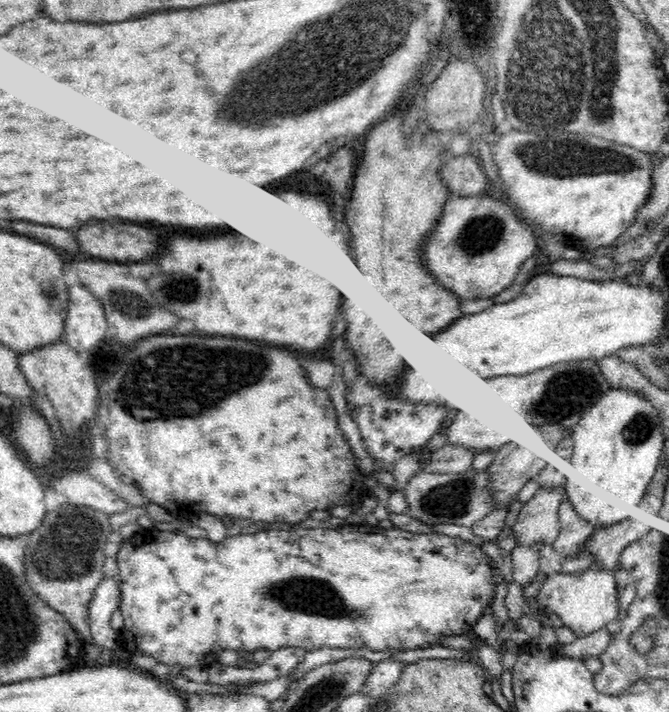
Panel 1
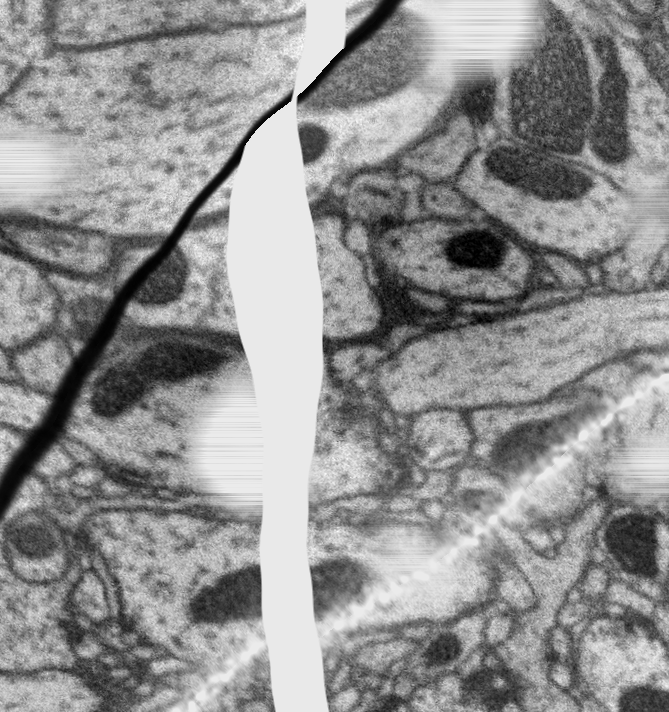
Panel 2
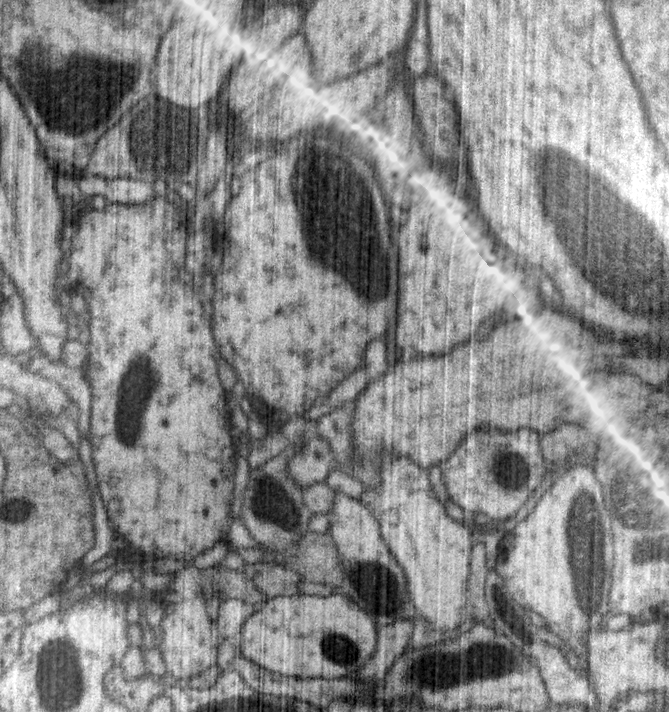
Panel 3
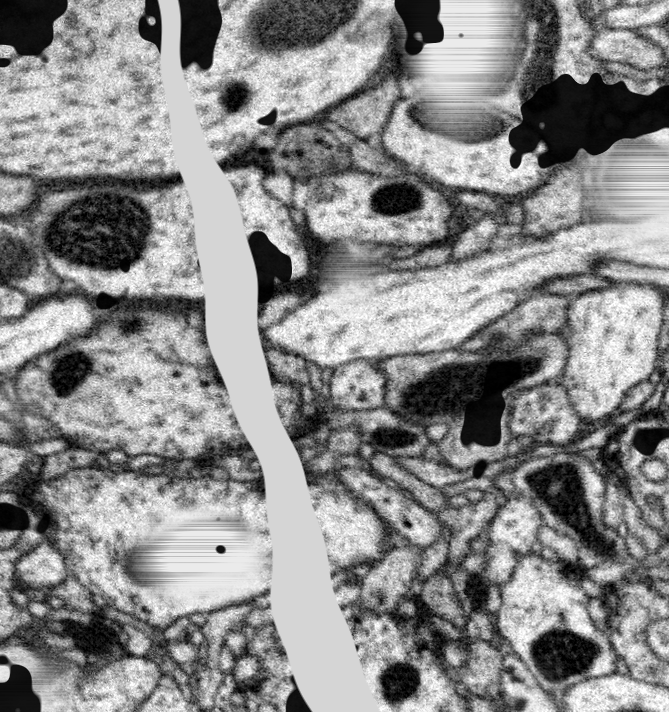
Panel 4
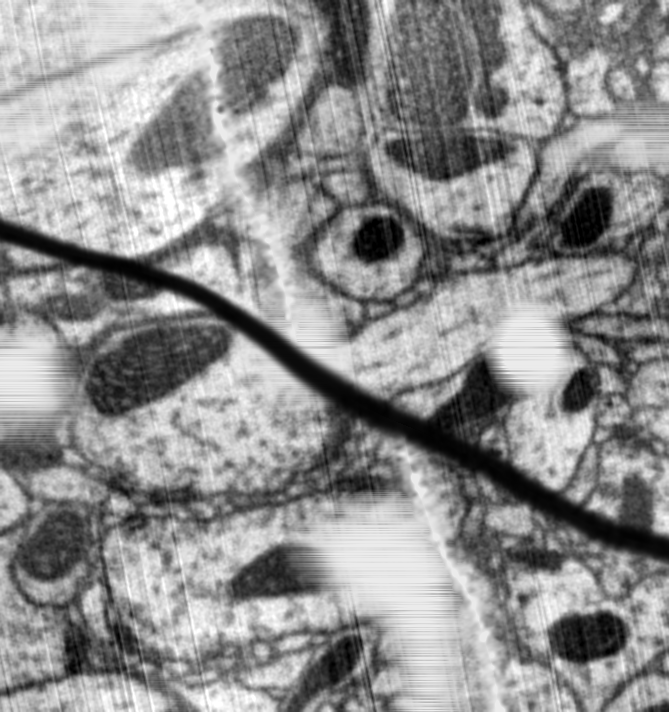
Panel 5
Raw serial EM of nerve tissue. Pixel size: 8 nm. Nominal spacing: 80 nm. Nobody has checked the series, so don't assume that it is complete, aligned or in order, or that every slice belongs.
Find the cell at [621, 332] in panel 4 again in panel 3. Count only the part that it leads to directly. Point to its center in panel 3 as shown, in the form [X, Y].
[300, 636]

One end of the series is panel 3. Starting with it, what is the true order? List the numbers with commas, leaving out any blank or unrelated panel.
3, 1, 5, 2, 4

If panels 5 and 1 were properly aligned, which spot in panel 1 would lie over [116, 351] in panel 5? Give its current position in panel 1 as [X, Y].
[151, 358]

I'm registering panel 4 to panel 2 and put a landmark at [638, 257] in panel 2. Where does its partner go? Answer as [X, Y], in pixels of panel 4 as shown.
[564, 192]

